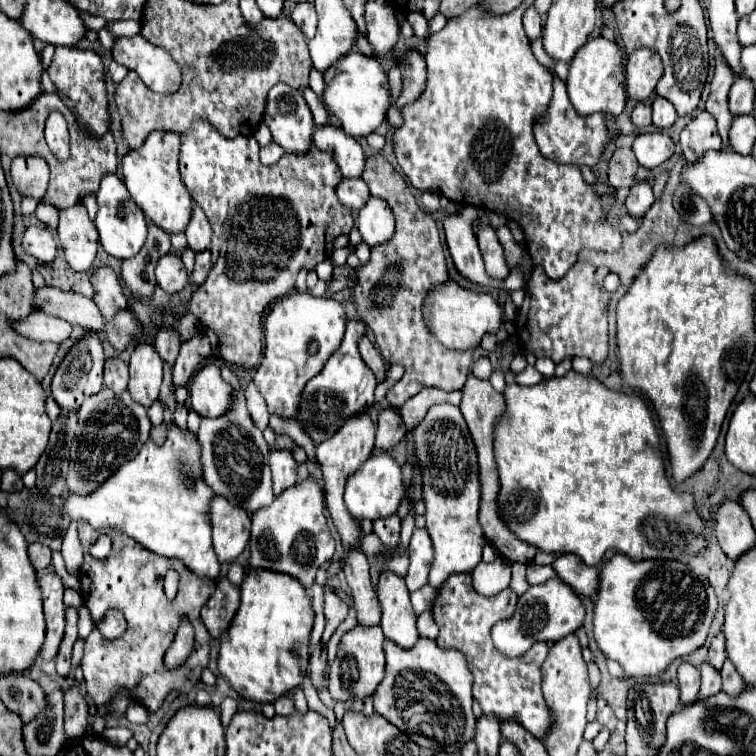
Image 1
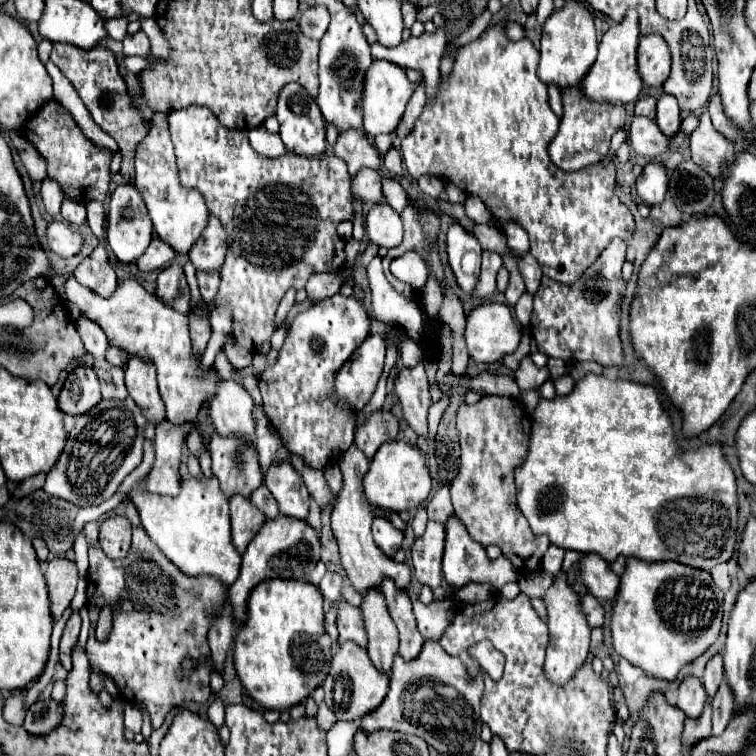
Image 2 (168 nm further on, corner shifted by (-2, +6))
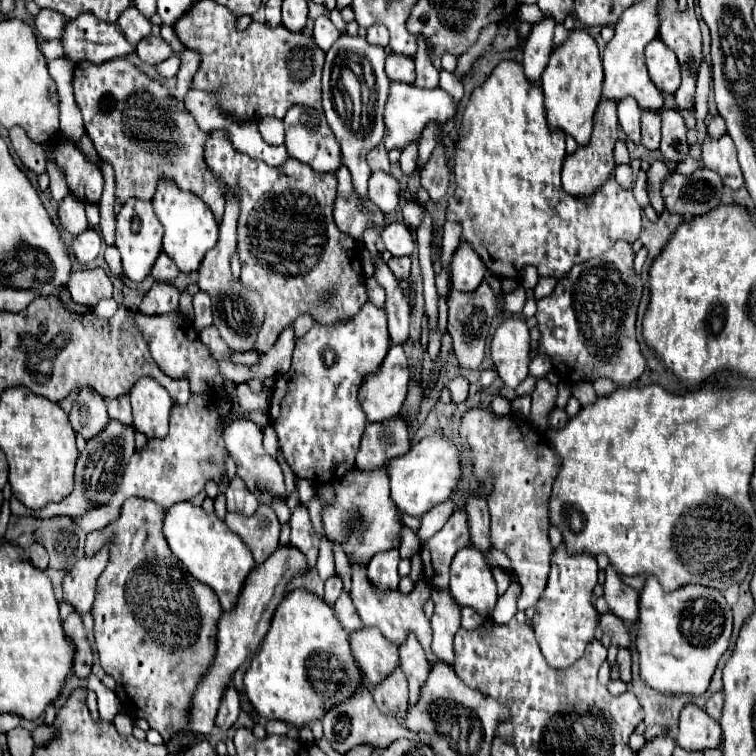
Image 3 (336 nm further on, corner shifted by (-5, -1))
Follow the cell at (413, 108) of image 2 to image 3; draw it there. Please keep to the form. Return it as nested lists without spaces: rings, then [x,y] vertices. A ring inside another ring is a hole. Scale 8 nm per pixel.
[[[411,143],[411,147],[407,145],[407,149],[403,149],[399,165],[401,165],[403,175],[411,175],[415,171],[415,167],[417,167],[417,145],[415,143]]]

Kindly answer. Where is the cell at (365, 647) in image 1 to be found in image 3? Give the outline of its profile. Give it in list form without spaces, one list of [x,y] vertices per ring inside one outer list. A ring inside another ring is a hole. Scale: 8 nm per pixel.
[[[365,685],[359,687],[359,691],[351,699],[347,699],[345,703],[341,703],[341,705],[333,707],[329,713],[325,713],[321,723],[323,723],[325,739],[341,755],[347,755],[351,749],[361,747],[361,745],[383,749],[383,747],[389,747],[395,739],[401,739],[401,737],[407,738],[414,743],[429,745],[429,743],[420,739],[415,733],[399,727],[395,719],[381,715],[381,711],[375,707],[375,701],[373,701],[373,697],[371,697],[371,693],[369,693],[369,689]]]

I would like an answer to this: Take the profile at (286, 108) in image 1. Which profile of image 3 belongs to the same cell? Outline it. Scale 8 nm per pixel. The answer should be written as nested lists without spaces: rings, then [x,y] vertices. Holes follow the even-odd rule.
[[[295,105],[289,109],[287,117],[283,119],[285,123],[285,147],[289,151],[289,155],[293,159],[299,159],[301,163],[307,163],[309,167],[313,167],[315,171],[319,173],[335,173],[335,167],[339,167],[341,161],[341,155],[339,155],[339,143],[323,115],[323,111],[317,111],[317,109],[311,109],[311,107],[303,107],[303,105]]]

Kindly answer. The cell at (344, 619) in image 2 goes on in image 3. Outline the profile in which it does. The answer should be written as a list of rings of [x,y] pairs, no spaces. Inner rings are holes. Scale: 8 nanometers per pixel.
[[[361,629],[349,635],[351,651],[365,671],[371,687],[379,685],[387,675],[399,669],[399,645],[385,639],[377,629]]]

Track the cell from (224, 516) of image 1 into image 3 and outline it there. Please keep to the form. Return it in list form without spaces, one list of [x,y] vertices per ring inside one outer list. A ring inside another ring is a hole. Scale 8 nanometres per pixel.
[[[259,505],[255,515],[251,517],[227,513],[225,523],[251,549],[257,565],[261,565],[279,547],[281,523],[269,505]]]

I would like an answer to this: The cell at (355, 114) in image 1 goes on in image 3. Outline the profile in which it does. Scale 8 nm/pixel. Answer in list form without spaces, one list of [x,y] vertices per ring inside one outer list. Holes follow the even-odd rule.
[[[391,83],[389,101],[385,105],[385,137],[383,137],[383,143],[389,151],[391,149],[403,151],[409,143],[419,143],[423,129],[429,123],[443,127],[447,121],[451,121],[455,117],[455,113],[457,113],[455,99],[447,91],[443,91],[441,87],[419,89],[415,85],[407,85],[407,83]]]

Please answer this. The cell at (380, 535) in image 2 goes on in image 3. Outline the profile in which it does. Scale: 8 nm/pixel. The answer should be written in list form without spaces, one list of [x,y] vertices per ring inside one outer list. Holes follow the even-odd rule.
[[[391,549],[391,551],[375,555],[371,559],[369,567],[367,567],[367,579],[371,579],[371,583],[379,591],[397,589],[397,585],[399,585],[399,573],[397,573],[399,559],[401,557],[399,557],[397,549]]]

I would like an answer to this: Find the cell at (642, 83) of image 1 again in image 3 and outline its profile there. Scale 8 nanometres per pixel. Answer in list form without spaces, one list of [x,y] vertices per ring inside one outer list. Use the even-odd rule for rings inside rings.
[[[655,39],[647,45],[645,57],[651,81],[663,93],[675,93],[681,85],[681,67],[677,55],[661,39]]]

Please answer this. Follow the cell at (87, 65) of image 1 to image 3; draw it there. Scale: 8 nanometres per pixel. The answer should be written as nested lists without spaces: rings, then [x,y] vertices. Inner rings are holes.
[[[113,59],[111,63],[107,61],[101,65],[83,61],[75,67],[73,87],[75,87],[75,101],[83,113],[85,133],[91,137],[99,153],[99,159],[107,161],[115,171],[117,201],[125,203],[131,197],[151,201],[159,185],[159,179],[171,179],[179,189],[191,191],[197,197],[201,197],[211,207],[217,221],[223,217],[223,205],[225,205],[223,187],[219,187],[219,183],[211,179],[211,171],[207,171],[207,165],[203,163],[203,147],[207,133],[199,129],[195,119],[191,121],[191,113],[187,111],[183,101],[177,101],[175,95],[171,95],[157,79],[147,77],[129,59]]]

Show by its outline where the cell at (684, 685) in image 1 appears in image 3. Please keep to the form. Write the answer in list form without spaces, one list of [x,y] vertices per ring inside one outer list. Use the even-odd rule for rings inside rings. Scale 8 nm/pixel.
[[[687,705],[681,711],[677,745],[683,747],[685,751],[705,751],[711,747],[719,747],[719,743],[721,743],[719,723],[707,717],[707,713],[697,705]]]

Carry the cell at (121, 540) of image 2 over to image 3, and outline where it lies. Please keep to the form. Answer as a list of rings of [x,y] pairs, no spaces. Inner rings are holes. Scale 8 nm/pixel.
[[[103,547],[91,559],[83,557],[75,563],[75,567],[63,579],[63,597],[73,607],[93,607],[97,579],[107,565],[109,549]]]

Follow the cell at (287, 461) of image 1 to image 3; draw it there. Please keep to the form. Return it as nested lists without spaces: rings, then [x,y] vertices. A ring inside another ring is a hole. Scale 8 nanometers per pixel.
[[[305,505],[293,511],[289,527],[291,527],[291,545],[305,555],[307,567],[313,569],[317,563],[317,555],[319,555],[319,537],[315,535],[315,529],[311,525]]]

